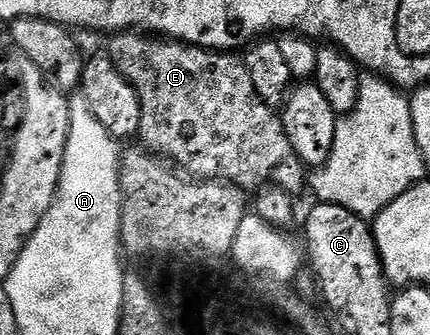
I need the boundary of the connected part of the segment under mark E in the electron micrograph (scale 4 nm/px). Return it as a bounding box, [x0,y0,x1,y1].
[105,29,308,193]

